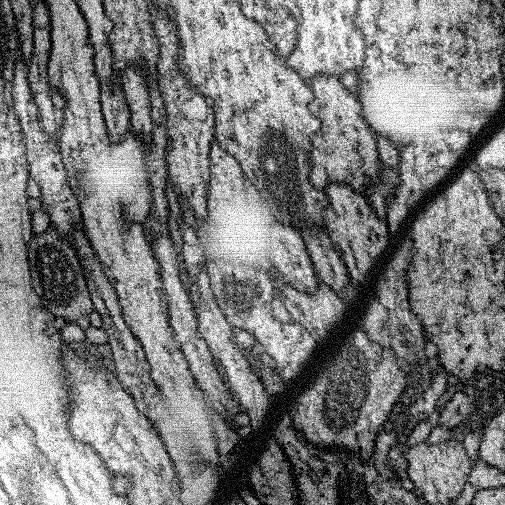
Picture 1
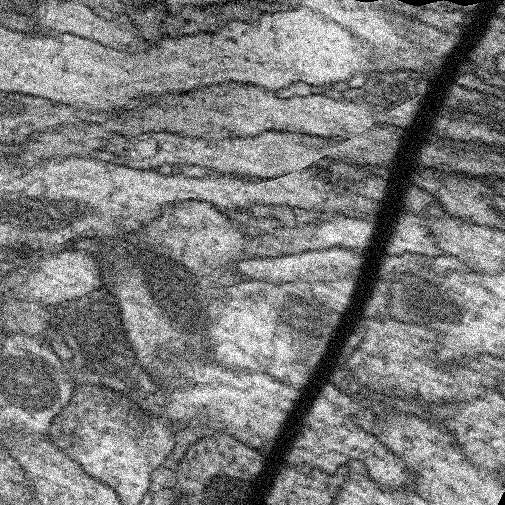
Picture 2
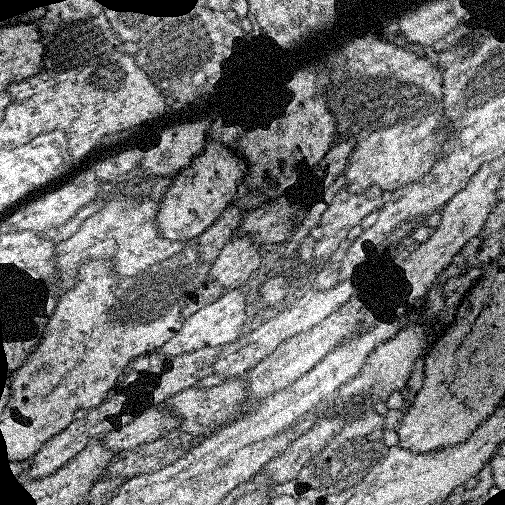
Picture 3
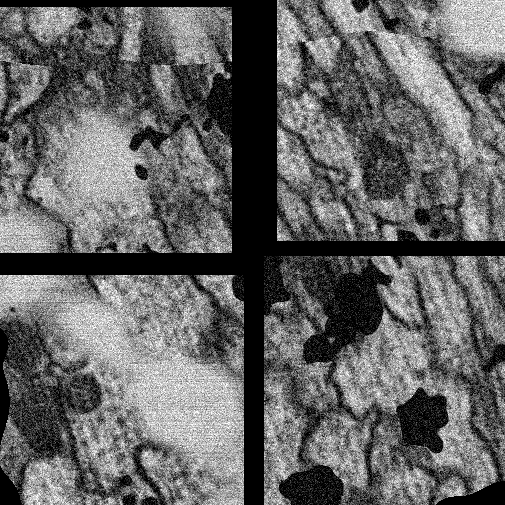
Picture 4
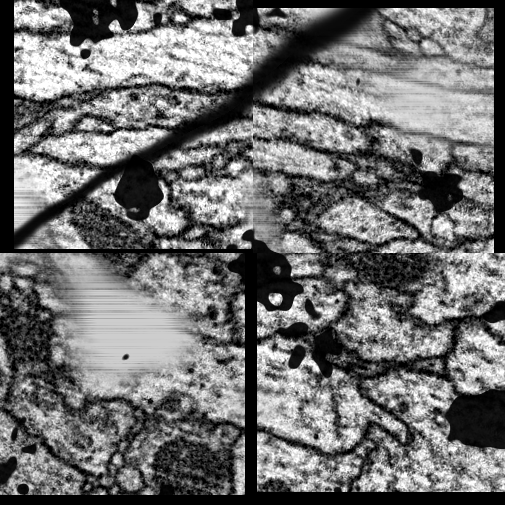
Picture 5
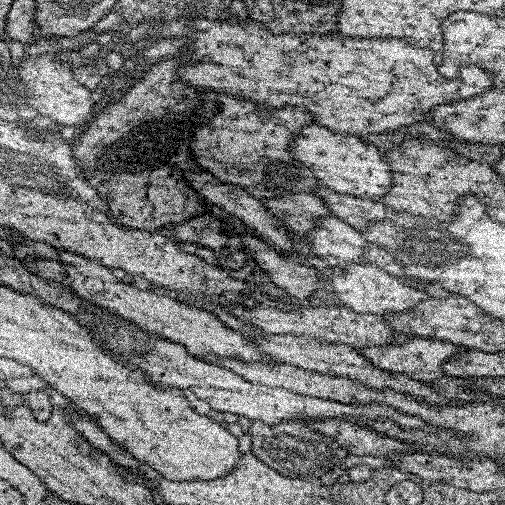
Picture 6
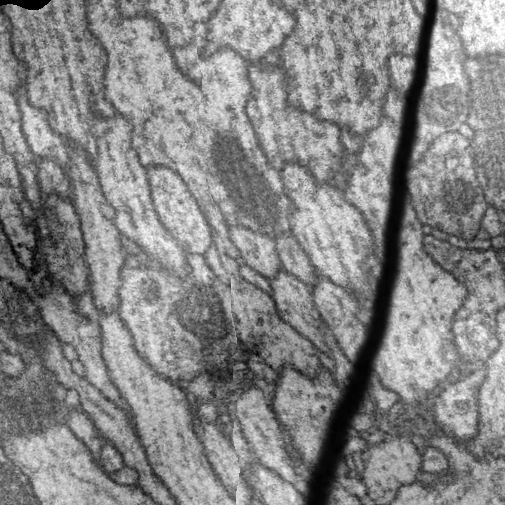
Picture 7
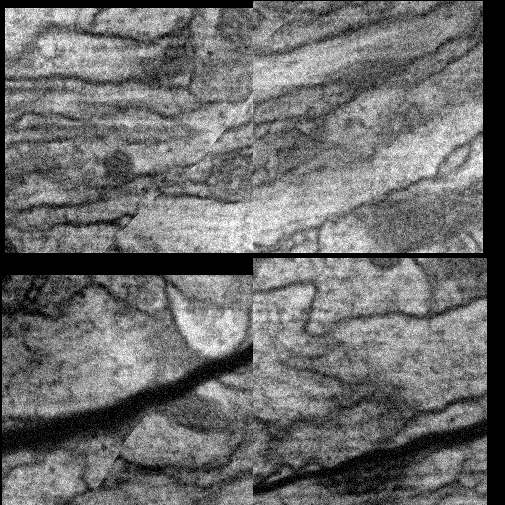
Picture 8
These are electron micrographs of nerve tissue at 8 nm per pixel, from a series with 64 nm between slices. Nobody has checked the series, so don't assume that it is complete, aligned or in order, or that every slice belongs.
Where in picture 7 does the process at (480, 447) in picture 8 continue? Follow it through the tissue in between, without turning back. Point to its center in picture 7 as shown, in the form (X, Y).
(293, 300)

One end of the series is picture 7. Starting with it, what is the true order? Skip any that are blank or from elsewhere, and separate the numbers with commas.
7, 4, 8, 1, 5, 3, 6, 2

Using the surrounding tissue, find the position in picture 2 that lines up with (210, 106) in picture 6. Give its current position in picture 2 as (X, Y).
(203, 342)

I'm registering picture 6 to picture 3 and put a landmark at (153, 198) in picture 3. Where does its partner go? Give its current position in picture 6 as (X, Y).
(379, 148)

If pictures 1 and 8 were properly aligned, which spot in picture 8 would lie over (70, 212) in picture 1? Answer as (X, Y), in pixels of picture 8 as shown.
(148, 187)

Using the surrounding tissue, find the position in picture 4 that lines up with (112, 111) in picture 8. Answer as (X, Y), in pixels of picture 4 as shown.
(489, 287)

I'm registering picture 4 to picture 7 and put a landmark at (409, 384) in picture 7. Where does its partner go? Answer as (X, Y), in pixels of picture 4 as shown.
(73, 96)

